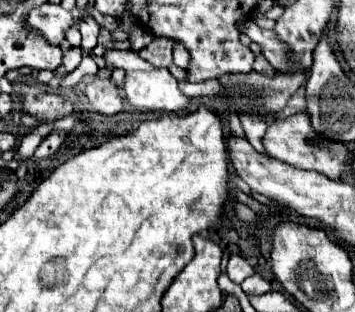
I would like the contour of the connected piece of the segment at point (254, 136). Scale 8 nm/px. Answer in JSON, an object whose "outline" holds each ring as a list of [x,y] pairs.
{"outline":[[[246,115],[240,117],[240,121],[242,121],[242,129],[244,129],[244,133],[246,133],[246,139],[254,145],[254,149],[260,151],[260,153],[264,153],[264,155],[268,155],[268,151],[266,151],[266,147],[264,147],[264,143],[262,143],[262,139],[264,139],[264,135],[266,135],[266,123],[260,121],[260,119],[246,117]]]}

